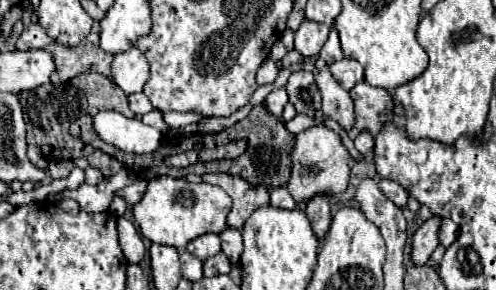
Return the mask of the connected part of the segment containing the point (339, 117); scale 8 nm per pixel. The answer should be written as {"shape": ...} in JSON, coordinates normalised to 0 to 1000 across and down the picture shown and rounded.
{"shape":[[[659,228],[635,259],[635,279],[651,334],[651,397],[671,403],[698,455],[706,452],[716,397],[704,321],[673,272]]]}

